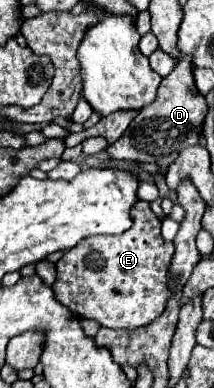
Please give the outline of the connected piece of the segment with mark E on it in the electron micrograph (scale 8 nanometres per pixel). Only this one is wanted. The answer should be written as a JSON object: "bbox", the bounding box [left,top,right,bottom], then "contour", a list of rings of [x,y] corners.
{"bbox":[53,201,173,329],"contour":[[[139,201],[133,209],[133,227],[121,235],[101,235],[101,237],[93,237],[93,239],[85,239],[85,243],[77,243],[77,247],[73,247],[73,251],[65,251],[63,257],[55,263],[57,265],[57,279],[53,283],[53,291],[55,291],[55,297],[65,305],[69,307],[71,313],[75,313],[77,317],[81,319],[95,319],[99,325],[103,327],[109,327],[109,329],[137,329],[137,327],[143,327],[147,323],[151,323],[155,317],[161,315],[161,311],[165,309],[165,303],[167,303],[167,267],[171,263],[171,257],[173,257],[173,243],[165,243],[163,237],[161,237],[161,223],[159,219],[155,217],[155,213],[151,211],[149,203],[147,201]]]}

